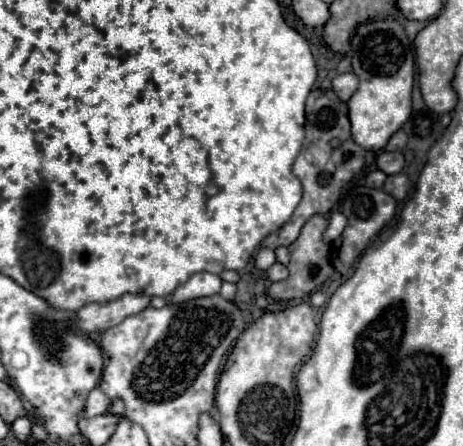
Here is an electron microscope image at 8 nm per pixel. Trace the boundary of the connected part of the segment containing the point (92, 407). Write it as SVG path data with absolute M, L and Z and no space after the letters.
M92 389L88 399L86 399L86 407L84 407L84 417L90 419L94 415L100 415L100 413L106 413L110 409L110 399L108 395L102 391L102 389Z

